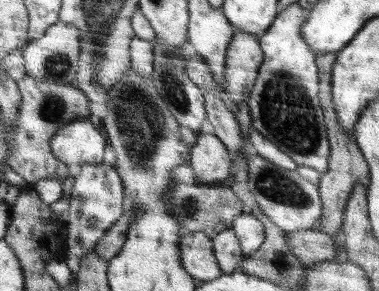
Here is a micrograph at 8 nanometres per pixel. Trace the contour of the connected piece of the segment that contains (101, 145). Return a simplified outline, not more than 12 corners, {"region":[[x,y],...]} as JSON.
{"region":[[89,119],[51,139],[55,159],[99,165],[105,137]]}

